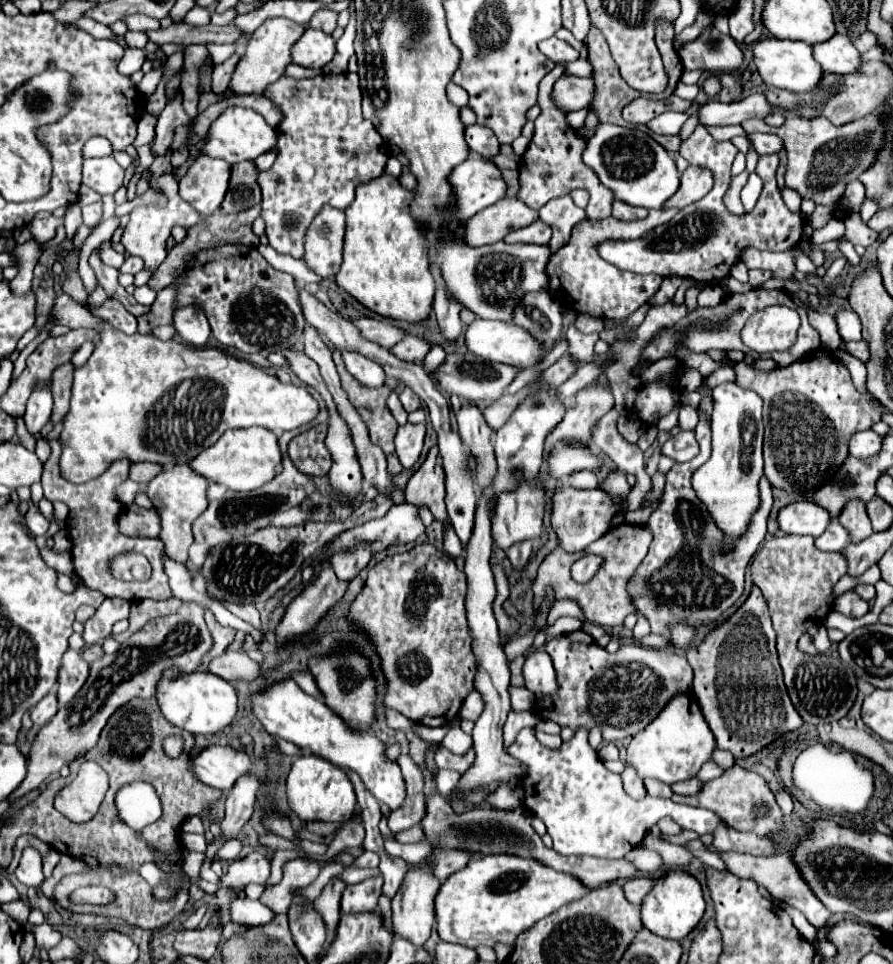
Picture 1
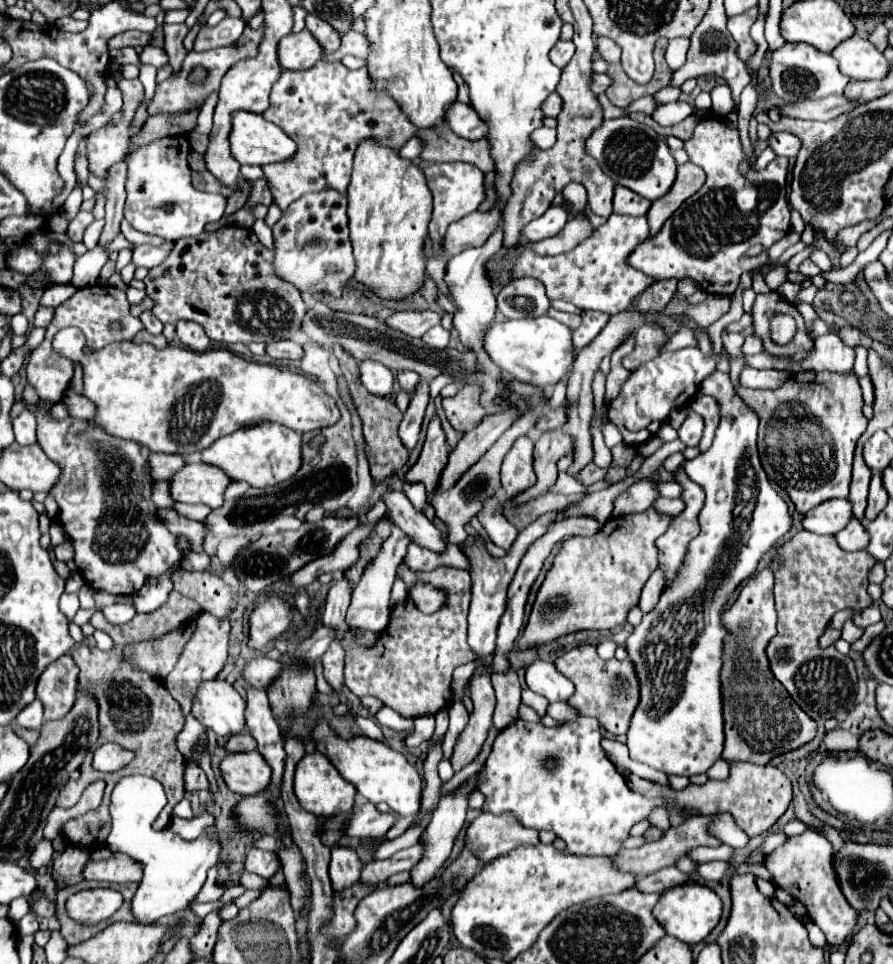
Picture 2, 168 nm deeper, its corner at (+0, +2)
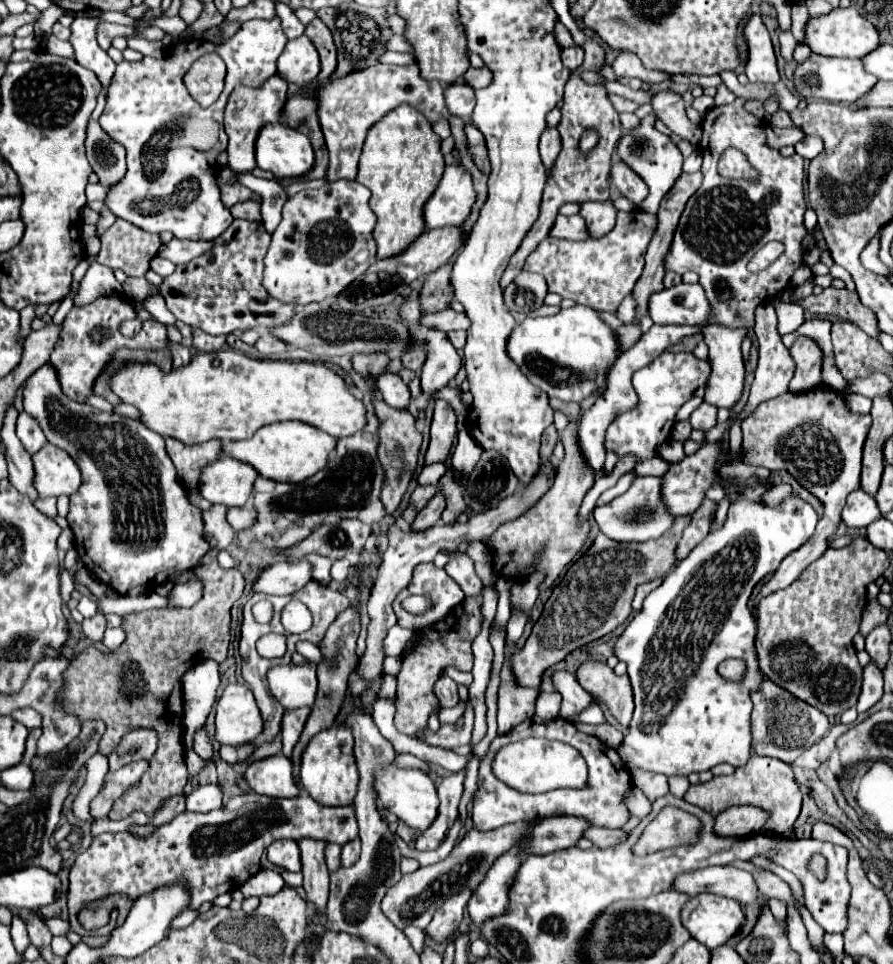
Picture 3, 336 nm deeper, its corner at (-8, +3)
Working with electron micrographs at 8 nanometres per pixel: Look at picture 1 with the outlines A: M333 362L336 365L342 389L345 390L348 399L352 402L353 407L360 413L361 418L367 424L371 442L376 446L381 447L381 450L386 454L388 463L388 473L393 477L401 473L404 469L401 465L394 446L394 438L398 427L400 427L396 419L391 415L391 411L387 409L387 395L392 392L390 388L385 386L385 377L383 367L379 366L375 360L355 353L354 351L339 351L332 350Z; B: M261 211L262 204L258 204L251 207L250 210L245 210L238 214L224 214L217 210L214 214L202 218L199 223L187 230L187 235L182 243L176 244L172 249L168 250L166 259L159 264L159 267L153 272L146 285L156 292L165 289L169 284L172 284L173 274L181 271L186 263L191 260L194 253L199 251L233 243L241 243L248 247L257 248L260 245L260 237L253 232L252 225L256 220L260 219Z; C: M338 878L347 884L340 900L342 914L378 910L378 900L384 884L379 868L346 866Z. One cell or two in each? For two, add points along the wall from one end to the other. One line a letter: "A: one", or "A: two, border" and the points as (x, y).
A: two, border (342, 351), (341, 357), (345, 368), (356, 380), (365, 386), (384, 386)
B: one
C: two, border (379, 873), (376, 877), (369, 877), (362, 881), (347, 884)

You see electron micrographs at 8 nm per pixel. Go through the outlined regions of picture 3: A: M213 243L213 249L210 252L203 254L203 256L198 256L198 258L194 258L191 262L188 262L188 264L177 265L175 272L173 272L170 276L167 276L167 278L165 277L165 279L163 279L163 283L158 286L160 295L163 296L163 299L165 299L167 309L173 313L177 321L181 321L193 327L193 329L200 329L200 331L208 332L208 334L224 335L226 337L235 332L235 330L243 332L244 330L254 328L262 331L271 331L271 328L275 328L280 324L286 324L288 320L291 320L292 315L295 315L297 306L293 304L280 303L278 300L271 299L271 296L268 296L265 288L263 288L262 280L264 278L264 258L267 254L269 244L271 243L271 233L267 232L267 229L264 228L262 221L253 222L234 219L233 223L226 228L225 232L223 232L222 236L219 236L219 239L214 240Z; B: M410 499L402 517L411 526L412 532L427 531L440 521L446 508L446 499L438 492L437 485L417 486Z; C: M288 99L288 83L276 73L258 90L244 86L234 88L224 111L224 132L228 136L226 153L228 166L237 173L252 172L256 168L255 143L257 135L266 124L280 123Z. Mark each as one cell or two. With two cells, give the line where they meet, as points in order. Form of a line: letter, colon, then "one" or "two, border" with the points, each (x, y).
A: one
B: two, border (438, 492), (416, 514), (411, 524)
C: one

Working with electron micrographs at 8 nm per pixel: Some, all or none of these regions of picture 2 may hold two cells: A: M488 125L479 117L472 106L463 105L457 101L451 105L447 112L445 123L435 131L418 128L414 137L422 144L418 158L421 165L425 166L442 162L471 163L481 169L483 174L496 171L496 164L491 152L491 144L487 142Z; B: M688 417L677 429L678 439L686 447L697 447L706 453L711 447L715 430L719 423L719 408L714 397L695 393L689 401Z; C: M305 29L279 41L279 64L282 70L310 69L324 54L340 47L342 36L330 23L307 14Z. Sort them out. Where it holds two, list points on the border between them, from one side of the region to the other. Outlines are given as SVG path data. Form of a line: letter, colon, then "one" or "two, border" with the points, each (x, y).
A: two, border (444, 123), (464, 139), (474, 141), (485, 140)
B: two, border (689, 409), (696, 412), (703, 421), (703, 429), (698, 445)
C: two, border (305, 28), (316, 38), (322, 46), (324, 53)

